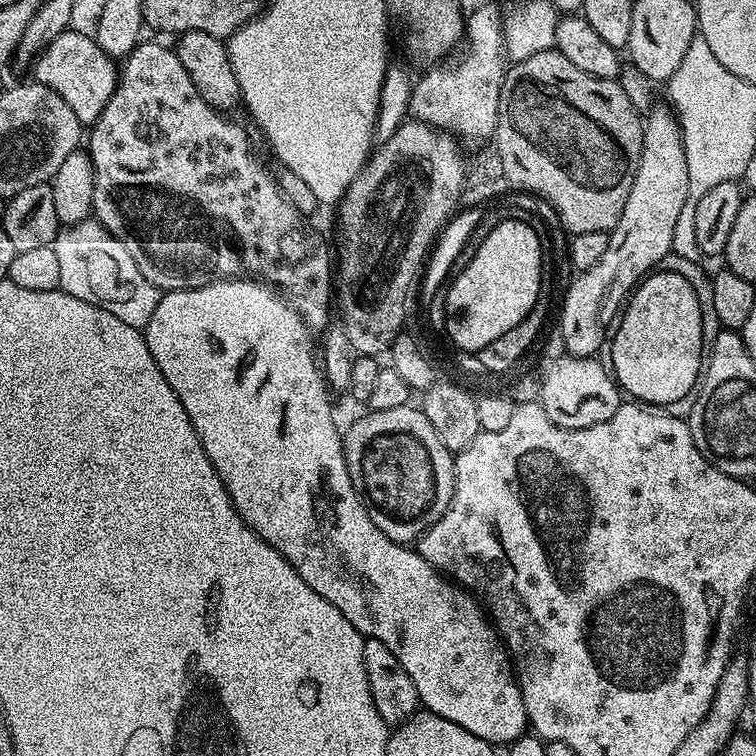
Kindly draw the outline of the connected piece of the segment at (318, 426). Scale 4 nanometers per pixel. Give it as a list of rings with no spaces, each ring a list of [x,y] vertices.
[[[225,278],[204,282],[199,286],[183,288],[177,292],[164,292],[154,306],[154,314],[150,314],[150,322],[142,331],[150,354],[154,354],[154,362],[158,370],[162,370],[162,378],[166,378],[166,382],[170,382],[170,390],[178,394],[178,402],[182,402],[218,478],[222,478],[240,517],[267,544],[274,546],[274,550],[278,550],[278,554],[282,554],[282,558],[286,558],[290,566],[294,566],[302,582],[306,582],[306,586],[310,586],[314,594],[322,594],[322,598],[326,598],[330,606],[338,606],[338,610],[342,610],[342,620],[348,627],[358,630],[369,640],[382,642],[382,646],[389,648],[390,654],[394,654],[394,658],[402,662],[402,670],[410,674],[414,682],[414,690],[418,690],[420,703],[427,711],[470,730],[470,734],[493,746],[507,746],[514,743],[516,739],[529,731],[530,725],[509,653],[491,619],[486,615],[485,609],[471,592],[457,586],[451,579],[437,572],[434,566],[430,566],[430,562],[426,562],[426,558],[420,556],[415,547],[395,544],[393,540],[386,538],[386,534],[382,534],[382,530],[378,530],[378,526],[374,526],[364,501],[360,499],[359,494],[356,493],[356,487],[352,485],[344,457],[342,432],[341,429],[336,429],[336,420],[332,417],[331,398],[333,397],[330,395],[330,389],[317,357],[316,360],[312,357],[314,336],[304,325],[304,319],[301,318],[300,313],[292,309],[291,304],[273,285],[256,278]]]

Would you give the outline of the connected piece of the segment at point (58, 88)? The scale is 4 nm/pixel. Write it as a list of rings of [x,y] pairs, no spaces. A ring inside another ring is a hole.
[[[69,30],[51,40],[35,57],[35,64],[35,83],[54,90],[54,94],[58,94],[58,98],[62,98],[62,102],[66,102],[66,106],[74,110],[74,118],[78,118],[81,126],[95,124],[116,89],[117,61],[103,52],[89,33],[87,36],[84,32]]]

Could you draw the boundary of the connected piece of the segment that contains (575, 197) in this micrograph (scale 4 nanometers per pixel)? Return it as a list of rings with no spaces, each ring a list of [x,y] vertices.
[[[558,51],[539,52],[525,60],[515,61],[505,71],[500,101],[498,102],[498,122],[494,133],[494,141],[496,140],[495,159],[502,161],[503,169],[508,172],[511,181],[518,185],[519,191],[539,196],[557,212],[560,225],[565,233],[572,236],[594,234],[595,232],[609,233],[618,222],[618,218],[622,218],[622,206],[626,206],[630,186],[634,186],[634,174],[638,170],[638,162],[642,154],[643,133],[644,125],[641,113],[636,112],[634,106],[630,106],[630,98],[626,98],[626,90],[622,90],[619,79],[603,80],[594,74],[586,74],[586,70],[578,70],[578,66],[574,66],[574,62],[569,62]]]

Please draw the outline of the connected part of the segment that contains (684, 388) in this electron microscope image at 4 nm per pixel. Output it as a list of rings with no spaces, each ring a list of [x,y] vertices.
[[[653,271],[640,281],[639,292],[623,309],[624,328],[616,332],[610,368],[617,385],[633,401],[667,406],[695,389],[701,379],[702,314],[694,288],[682,274]]]

